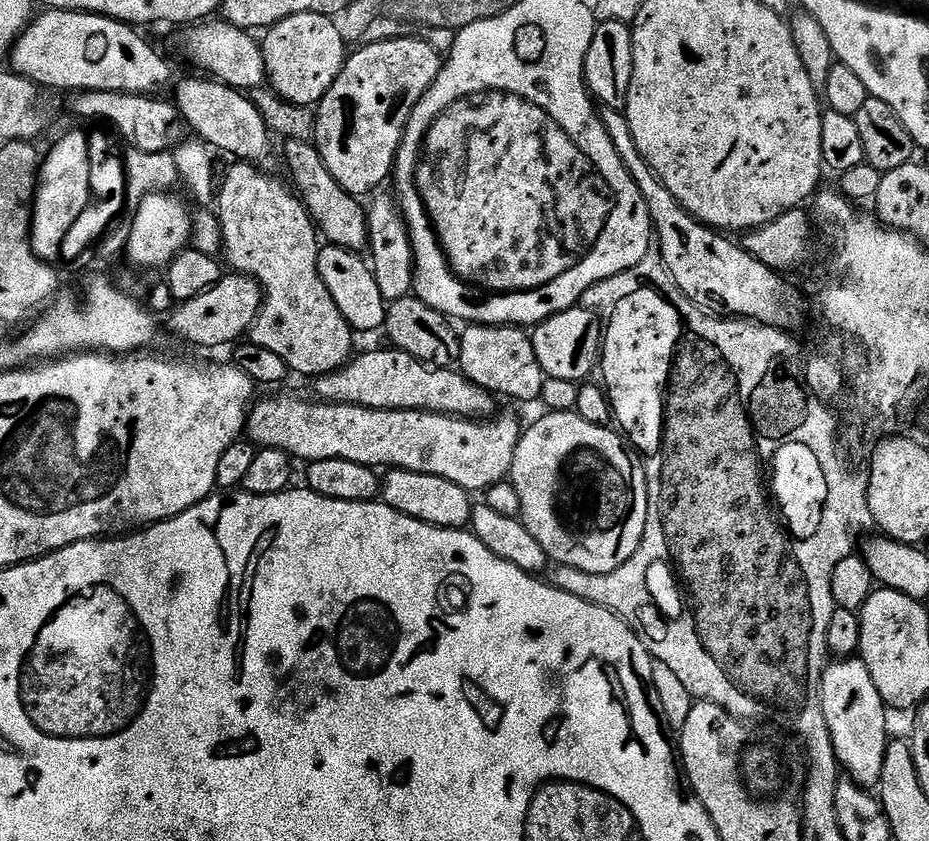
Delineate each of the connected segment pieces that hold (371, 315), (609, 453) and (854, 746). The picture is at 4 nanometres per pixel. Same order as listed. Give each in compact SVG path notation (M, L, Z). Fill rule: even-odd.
M325 243L318 254L316 265L322 282L326 282L326 290L330 290L330 298L334 298L334 306L338 306L342 318L346 318L353 333L379 333L384 327L389 301L384 300L382 290L378 290L371 263L363 255L351 252L348 248Z
M575 410L569 412L549 411L541 420L536 420L532 425L525 427L520 433L520 441L514 450L514 462L510 473L510 482L518 490L518 498L522 498L522 510L519 519L524 521L526 530L538 538L538 546L546 550L549 561L557 565L565 564L575 568L578 572L590 574L606 574L618 570L625 562L635 554L642 542L642 534L646 530L646 514L648 513L648 476L644 472L644 462L639 455L630 451L625 437L619 431L603 424L586 422Z
M833 659L825 667L820 679L820 701L822 714L826 714L826 726L830 730L837 765L853 784L869 790L875 789L880 783L882 762L886 758L890 739L890 712L882 694L878 694L878 686L874 686L874 678L870 678L870 670L866 670L863 660Z

